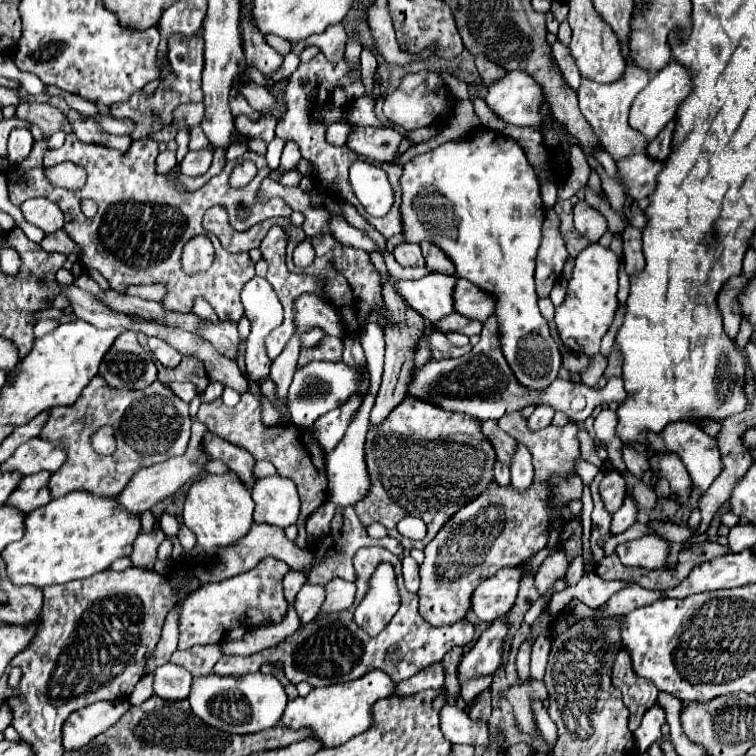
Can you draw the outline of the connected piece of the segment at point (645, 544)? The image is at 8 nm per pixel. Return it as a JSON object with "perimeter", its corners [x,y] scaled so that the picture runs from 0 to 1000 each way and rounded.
{"perimeter":[[[849,709],[815,722],[815,733],[828,749],[852,749],[852,751],[876,751],[881,749],[884,717],[870,709]]]}

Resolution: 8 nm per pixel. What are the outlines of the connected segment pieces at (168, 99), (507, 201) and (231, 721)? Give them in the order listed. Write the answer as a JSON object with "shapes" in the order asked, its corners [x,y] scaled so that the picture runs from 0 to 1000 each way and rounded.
{"shapes":[[[[230,45],[222,50],[222,69],[225,69],[225,85],[230,90],[230,98],[225,103],[217,103],[201,127],[177,122],[177,127],[172,127],[172,132],[167,132],[167,138],[151,138],[151,143],[146,143],[148,156],[172,156],[180,161],[180,172],[172,177],[177,185],[190,183],[190,180],[201,177],[204,172],[212,172],[217,164],[228,161],[225,151],[235,138],[267,135],[267,130],[270,130],[266,116],[266,98],[270,93],[270,53],[267,53],[267,48],[246,50],[241,45]]],[[[632,169],[614,183],[595,185],[571,201],[548,206],[532,222],[529,246],[534,317],[545,323],[558,323],[558,317],[577,323],[601,347],[606,368],[616,368],[656,392],[656,421],[661,429],[664,466],[680,497],[701,516],[720,516],[738,497],[743,471],[728,442],[725,426],[717,421],[709,402],[706,344],[717,317],[720,275],[712,230],[701,220],[688,190],[661,175]]],[[[325,892],[325,894],[265,894],[257,897],[257,910],[249,921],[254,942],[272,958],[304,971],[336,971],[362,963],[376,944],[381,921],[370,899],[360,892]]]]}

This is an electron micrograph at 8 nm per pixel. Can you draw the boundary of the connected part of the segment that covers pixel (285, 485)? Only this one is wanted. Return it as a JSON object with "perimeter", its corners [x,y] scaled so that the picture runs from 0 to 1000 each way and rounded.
{"perimeter":[[[373,630],[344,632],[333,646],[339,664],[336,690],[354,690],[370,698],[392,693],[397,683],[397,656],[386,635]]]}

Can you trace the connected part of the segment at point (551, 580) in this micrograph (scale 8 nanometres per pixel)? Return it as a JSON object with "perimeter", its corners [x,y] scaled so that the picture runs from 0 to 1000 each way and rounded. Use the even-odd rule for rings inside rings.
{"perimeter":[[[733,728],[725,733],[725,738],[717,743],[717,749],[709,757],[709,778],[714,783],[714,788],[725,788],[728,780],[733,778],[733,772],[749,762],[754,751],[751,735],[746,728]]]}

